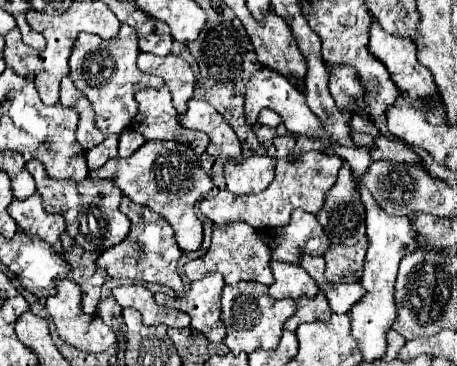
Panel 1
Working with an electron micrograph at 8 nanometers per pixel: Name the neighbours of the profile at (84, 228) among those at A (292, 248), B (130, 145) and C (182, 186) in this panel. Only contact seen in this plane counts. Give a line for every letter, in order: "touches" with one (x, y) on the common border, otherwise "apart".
A: apart
B: apart
C: touches (109, 180)

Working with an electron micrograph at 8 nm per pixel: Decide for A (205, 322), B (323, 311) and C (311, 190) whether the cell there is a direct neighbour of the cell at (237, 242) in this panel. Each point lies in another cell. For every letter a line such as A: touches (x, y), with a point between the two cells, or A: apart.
A: touches (212, 272)
B: apart
C: touches (237, 221)

